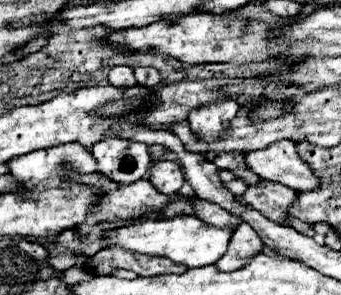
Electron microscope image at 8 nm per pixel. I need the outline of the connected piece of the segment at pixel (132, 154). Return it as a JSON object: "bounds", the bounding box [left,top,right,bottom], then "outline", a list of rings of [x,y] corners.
{"bounds":[92,138,150,184],"outline":[[[106,138],[92,148],[92,156],[98,162],[98,172],[118,184],[132,184],[150,168],[148,150],[138,142]]]}

